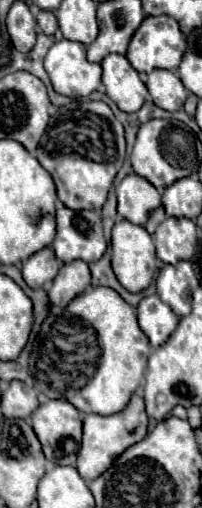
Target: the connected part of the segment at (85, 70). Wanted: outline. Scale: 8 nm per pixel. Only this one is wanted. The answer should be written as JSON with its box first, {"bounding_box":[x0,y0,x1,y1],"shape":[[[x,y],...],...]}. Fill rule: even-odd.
{"bounding_box":[44,41,102,97],"shape":[[[56,41],[44,57],[56,93],[66,97],[86,97],[100,87],[102,67],[86,59],[86,47],[76,41]]]}

